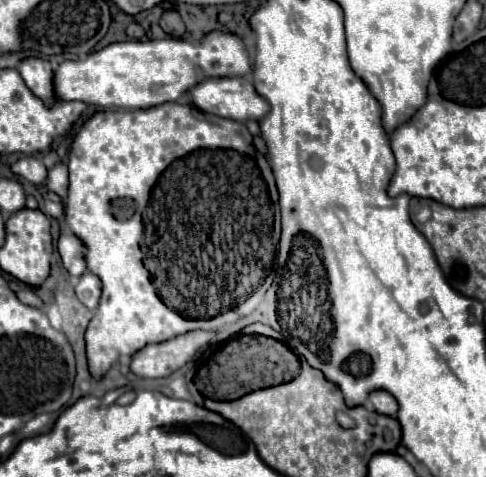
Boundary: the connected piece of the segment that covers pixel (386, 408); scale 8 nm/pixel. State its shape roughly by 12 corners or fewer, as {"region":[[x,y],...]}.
{"region":[[372,391],[368,405],[374,411],[396,417],[398,403],[388,391]]}

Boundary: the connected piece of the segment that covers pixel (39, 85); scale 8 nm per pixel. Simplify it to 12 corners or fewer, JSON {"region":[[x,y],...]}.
{"region":[[44,59],[18,67],[26,87],[46,107],[58,103],[54,71]]}

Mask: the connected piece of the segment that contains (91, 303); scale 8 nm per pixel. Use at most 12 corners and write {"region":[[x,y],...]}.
{"region":[[94,273],[76,283],[76,297],[96,309],[102,283]]}

